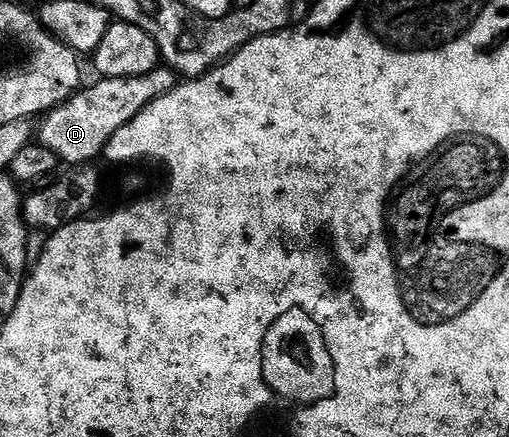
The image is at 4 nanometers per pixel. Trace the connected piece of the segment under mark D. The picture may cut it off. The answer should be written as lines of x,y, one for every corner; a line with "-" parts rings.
160,67
149,71
149,75
113,79
104,77
96,80
96,85
88,84
74,93
68,101
48,112
43,126
38,126
37,141
44,150
53,152
64,166
76,167
94,162
94,157
104,156
109,139
125,127
137,115
149,107
161,95
173,91
177,84
175,70

